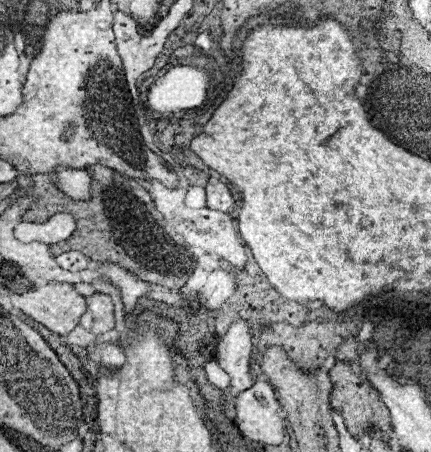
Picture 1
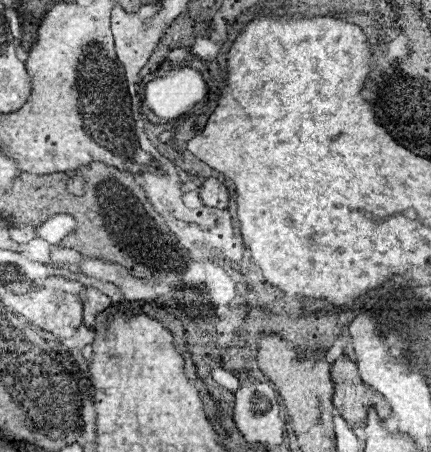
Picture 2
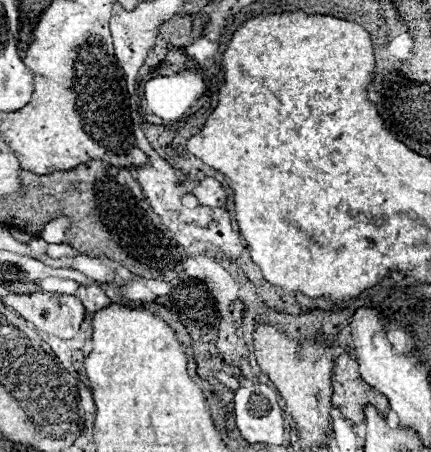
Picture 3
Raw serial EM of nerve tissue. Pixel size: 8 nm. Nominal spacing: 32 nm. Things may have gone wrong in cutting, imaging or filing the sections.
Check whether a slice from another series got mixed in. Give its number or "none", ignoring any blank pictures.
none

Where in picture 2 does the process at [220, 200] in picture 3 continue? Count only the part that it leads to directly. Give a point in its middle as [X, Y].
[214, 194]

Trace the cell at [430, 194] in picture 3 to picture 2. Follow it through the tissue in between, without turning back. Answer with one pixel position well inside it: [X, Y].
[329, 203]

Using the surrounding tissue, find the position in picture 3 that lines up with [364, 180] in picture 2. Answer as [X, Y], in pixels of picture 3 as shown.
[364, 180]

